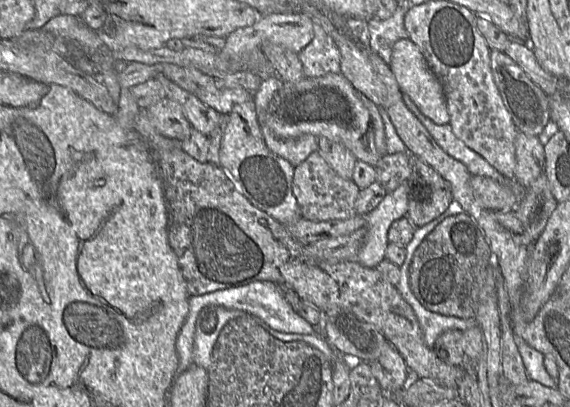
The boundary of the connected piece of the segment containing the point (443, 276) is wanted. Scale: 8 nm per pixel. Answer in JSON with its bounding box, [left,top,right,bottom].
[409,214,491,319]

